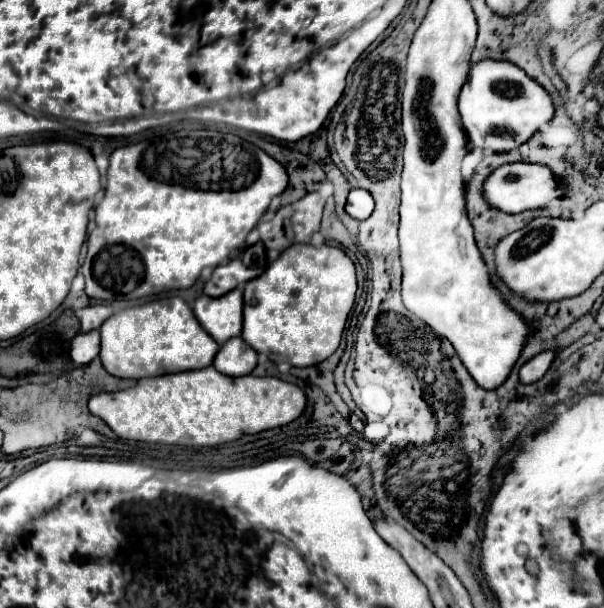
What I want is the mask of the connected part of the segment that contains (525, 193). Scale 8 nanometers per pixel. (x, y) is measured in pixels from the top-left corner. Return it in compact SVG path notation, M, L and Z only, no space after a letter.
M509 163L499 169L495 169L489 179L485 181L485 199L491 207L501 209L505 213L521 213L527 209L541 209L551 199L563 197L567 191L567 185L561 183L549 167L539 163Z

